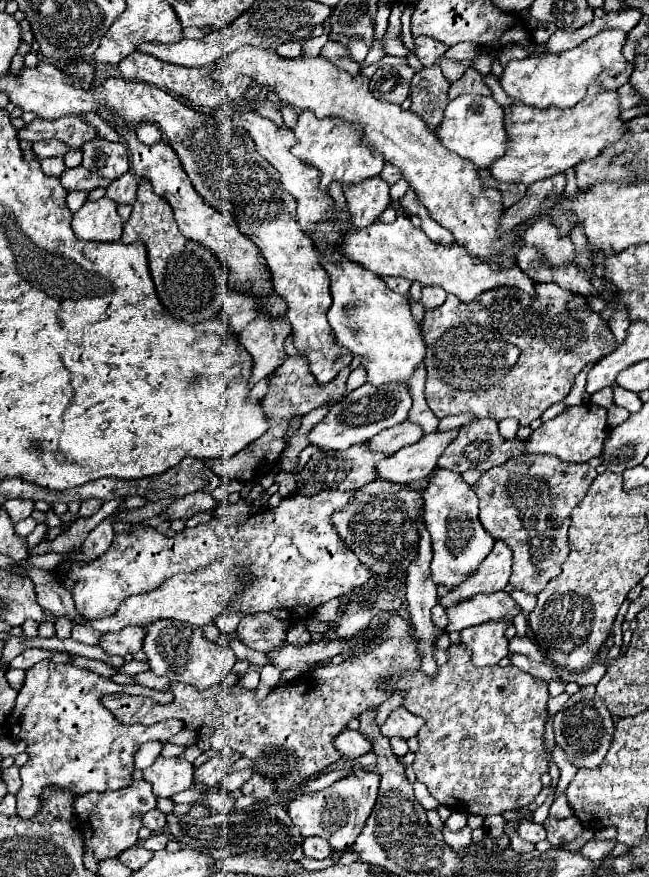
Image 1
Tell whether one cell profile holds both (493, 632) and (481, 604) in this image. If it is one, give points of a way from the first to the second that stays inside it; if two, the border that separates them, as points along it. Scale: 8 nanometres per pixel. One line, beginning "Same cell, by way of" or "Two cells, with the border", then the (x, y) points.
Two cells, with the border (460, 632), (462, 631), (462, 629), (467, 629), (476, 625), (488, 624), (490, 621), (505, 621), (507, 627)

